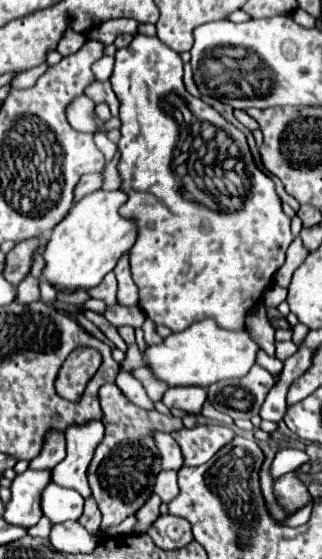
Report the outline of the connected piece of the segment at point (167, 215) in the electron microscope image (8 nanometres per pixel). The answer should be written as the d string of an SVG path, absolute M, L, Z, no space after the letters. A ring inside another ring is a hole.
M135 36L127 48L117 50L115 54L115 68L109 80L113 92L121 102L119 174L123 178L121 188L129 194L129 200L123 206L121 214L137 220L139 226L137 242L129 250L131 276L139 288L139 306L155 324L167 326L171 332L181 332L189 328L193 322L205 318L213 318L225 330L243 330L247 312L261 300L265 288L273 280L273 274L285 262L285 252L293 242L289 230L291 220L281 210L281 200L273 186L273 180L255 166L245 136L201 98L191 96L185 90L181 78L183 78L183 62L179 54L169 46L165 46L157 36L155 38ZM183 106L187 106L197 120L211 122L213 126L225 130L237 142L237 148L245 162L245 170L251 180L251 194L245 200L243 208L235 212L220 212L183 198L173 172L173 150L181 134Z

